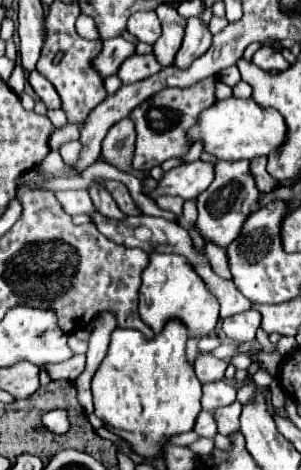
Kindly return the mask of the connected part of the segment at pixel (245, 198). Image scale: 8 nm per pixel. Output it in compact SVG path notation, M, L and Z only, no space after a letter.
M238 160L238 162L218 162L216 164L216 178L214 184L210 184L198 198L198 220L196 228L200 230L200 236L206 242L212 242L216 246L228 246L240 232L246 216L250 214L252 206L258 202L258 188L254 184L254 178L250 174L248 162Z

